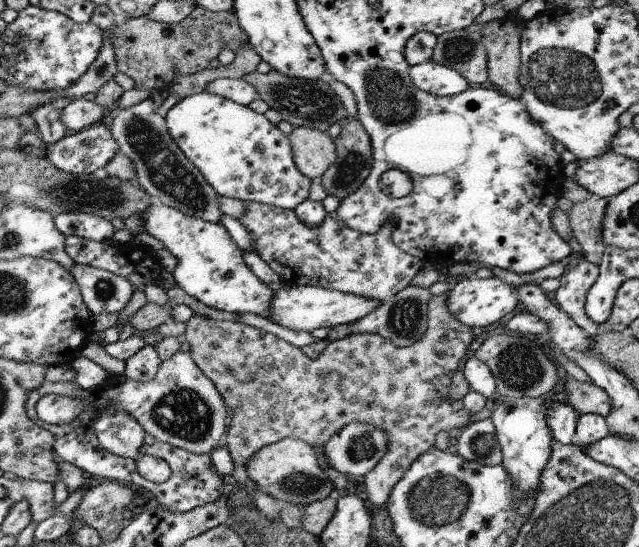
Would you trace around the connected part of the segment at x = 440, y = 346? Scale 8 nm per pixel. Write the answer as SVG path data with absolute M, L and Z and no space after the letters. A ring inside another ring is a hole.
M447 294L431 296L427 301L427 323L423 337L407 347L395 347L391 341L375 333L350 333L329 342L314 359L307 357L298 347L264 330L240 322L212 320L197 314L191 316L184 323L185 341L189 344L188 353L199 371L211 380L229 411L225 446L233 464L230 475L233 475L233 479L239 483L237 487L241 489L230 488L227 507L233 510L252 503L249 495L258 487L247 477L245 461L261 447L286 437L300 439L312 448L322 447L331 435L335 435L349 422L355 422L366 423L385 431L389 441L383 457L363 477L366 504L379 508L379 505L387 501L392 487L403 477L410 463L419 454L431 449L438 431L463 430L467 427L471 423L472 413L465 409L453 411L448 394L451 377L457 371L457 365L465 355L473 334L469 326L459 323L447 311L445 299Z

